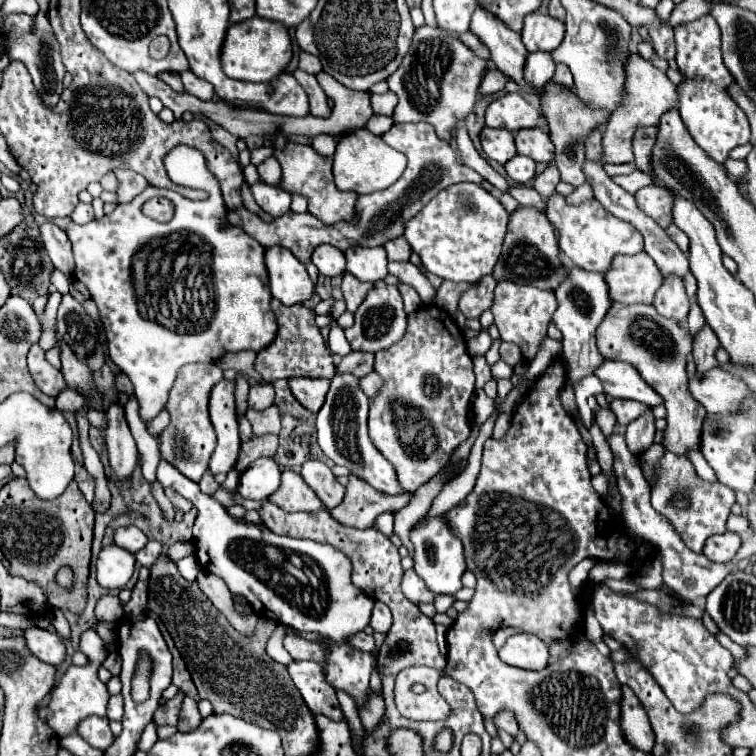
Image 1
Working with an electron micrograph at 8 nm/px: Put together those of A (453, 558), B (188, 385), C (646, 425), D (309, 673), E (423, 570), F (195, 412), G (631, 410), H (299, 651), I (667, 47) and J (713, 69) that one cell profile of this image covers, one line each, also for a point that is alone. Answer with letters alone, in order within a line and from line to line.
A E
B F
C
D
G
H
I
J

